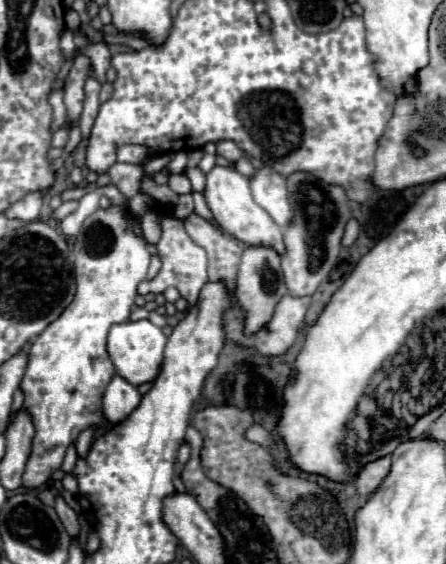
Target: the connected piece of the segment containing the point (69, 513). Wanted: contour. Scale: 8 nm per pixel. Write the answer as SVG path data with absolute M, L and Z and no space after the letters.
M62 494L56 496L54 510L56 510L56 514L62 518L62 524L64 524L66 532L68 532L72 538L76 538L78 532L80 532L80 526L78 526L78 514L76 514L76 512L74 512L66 502L64 502Z

